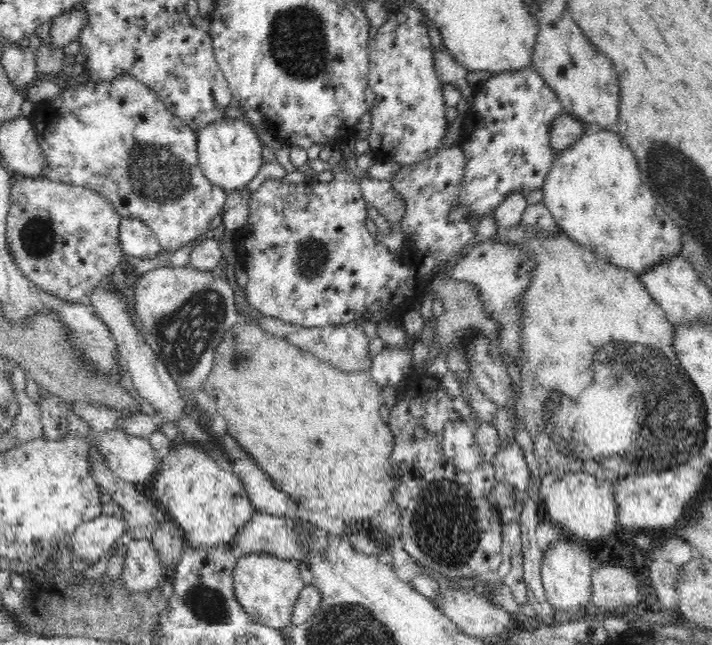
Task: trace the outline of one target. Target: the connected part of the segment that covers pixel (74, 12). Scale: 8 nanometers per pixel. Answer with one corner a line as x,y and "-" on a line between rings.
72,8
70,12
64,12
53,18
49,32
52,47
64,48
72,40
78,39
86,22
88,22
88,14
84,8

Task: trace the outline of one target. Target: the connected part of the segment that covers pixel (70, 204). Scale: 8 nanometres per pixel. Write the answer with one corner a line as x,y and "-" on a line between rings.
15,176
15,178
16,180
13,179
10,190
11,208
7,217
6,239
8,249
11,251
11,256
15,259
16,265
18,265
22,274
28,278
28,281
32,282
32,285
36,285
38,289
46,291
68,303
88,304
89,293
96,286
102,286
102,280
109,278
109,275
112,274
116,266
119,266
120,260
126,256
119,242
119,227
122,218
118,215
118,211
115,210
115,207
105,196
81,186
54,182
44,178
25,178
20,176

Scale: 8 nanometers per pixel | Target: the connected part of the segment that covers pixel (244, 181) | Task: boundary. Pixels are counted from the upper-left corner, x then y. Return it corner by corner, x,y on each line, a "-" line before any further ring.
224,117
196,130
197,151
204,176
225,192
244,189
263,164
262,142
257,132
242,119

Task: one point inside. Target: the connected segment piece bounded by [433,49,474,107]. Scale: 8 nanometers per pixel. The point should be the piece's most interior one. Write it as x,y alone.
447,69

